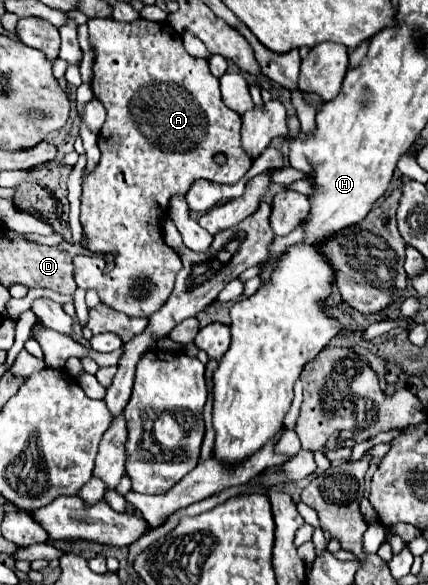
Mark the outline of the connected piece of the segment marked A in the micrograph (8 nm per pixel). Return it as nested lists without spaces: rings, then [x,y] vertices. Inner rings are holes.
[[[92,18],[88,20],[88,30],[90,30],[90,42],[94,46],[96,52],[96,64],[94,64],[94,78],[92,78],[92,90],[96,94],[96,98],[102,100],[104,108],[106,108],[106,122],[98,134],[98,148],[102,152],[100,162],[96,164],[96,168],[84,178],[82,182],[82,196],[80,196],[80,222],[84,228],[84,248],[90,252],[116,252],[116,260],[114,260],[114,268],[108,276],[102,276],[100,280],[96,280],[96,286],[92,286],[102,304],[112,306],[118,312],[124,312],[128,316],[138,316],[138,318],[148,318],[150,314],[154,314],[156,310],[160,310],[166,304],[166,298],[170,296],[170,290],[174,288],[174,278],[178,274],[178,270],[182,268],[182,262],[178,258],[178,254],[174,250],[170,250],[170,246],[166,246],[162,234],[158,234],[158,220],[166,214],[168,202],[174,194],[186,194],[190,190],[190,186],[196,180],[210,180],[210,182],[220,182],[220,184],[236,184],[252,166],[252,158],[246,154],[246,150],[242,148],[240,142],[240,116],[230,110],[222,98],[220,98],[220,82],[216,76],[210,74],[208,70],[208,62],[202,58],[194,58],[190,56],[184,46],[182,46],[182,38],[176,30],[170,30],[170,24],[166,22],[148,22],[148,20],[134,20],[130,24],[124,22],[116,22],[112,18]],[[216,154],[224,154],[226,162],[218,164],[214,160]]]

